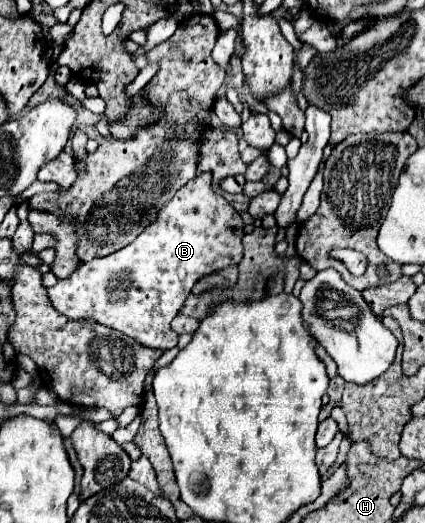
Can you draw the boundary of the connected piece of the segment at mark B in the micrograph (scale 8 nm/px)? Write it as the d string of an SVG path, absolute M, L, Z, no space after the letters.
M210 174L192 178L174 194L174 198L158 212L156 220L132 244L110 256L80 264L70 278L58 280L52 288L48 288L48 298L58 314L70 320L94 320L134 338L134 342L148 348L174 348L178 334L172 332L170 322L180 312L180 306L188 298L194 284L204 276L220 272L228 266L238 266L242 260L242 218L224 196L212 192L210 180Z

